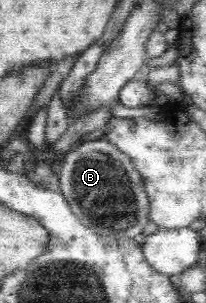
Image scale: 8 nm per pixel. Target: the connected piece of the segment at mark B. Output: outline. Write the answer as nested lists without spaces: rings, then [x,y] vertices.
[[[104,139],[79,143],[60,163],[59,190],[67,200],[71,211],[99,235],[111,238],[132,239],[151,221],[150,201],[143,178],[131,161],[131,157],[119,151]]]

